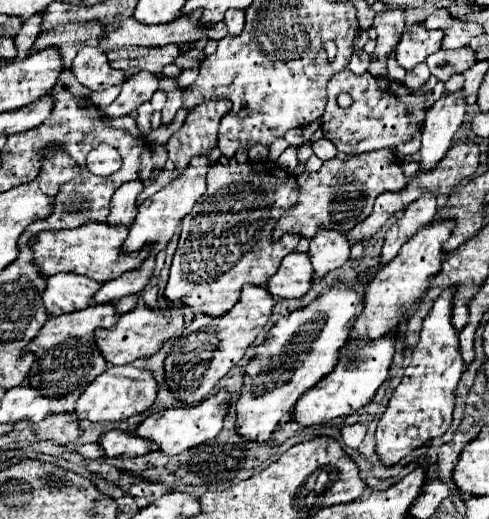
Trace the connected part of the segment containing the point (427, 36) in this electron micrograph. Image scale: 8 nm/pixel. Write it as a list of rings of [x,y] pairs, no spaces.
[[[413,24],[413,28],[405,30],[395,52],[397,52],[397,62],[405,68],[411,70],[415,64],[423,62],[429,54],[441,48],[443,40],[443,30],[427,30],[425,24]]]

